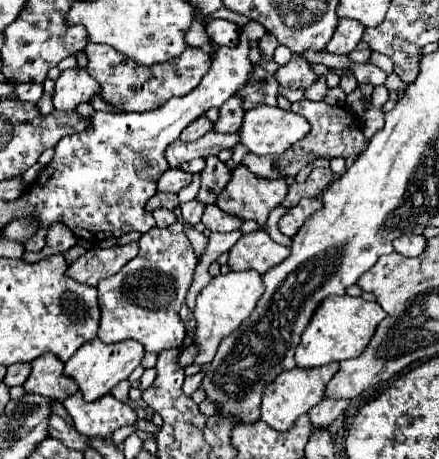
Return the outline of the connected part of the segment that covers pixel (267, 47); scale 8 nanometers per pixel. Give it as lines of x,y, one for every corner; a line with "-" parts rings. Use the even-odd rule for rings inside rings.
265,34
261,40
259,40
259,52
261,52
261,58
265,62
273,60
273,50
279,46
279,42
273,38
273,34

